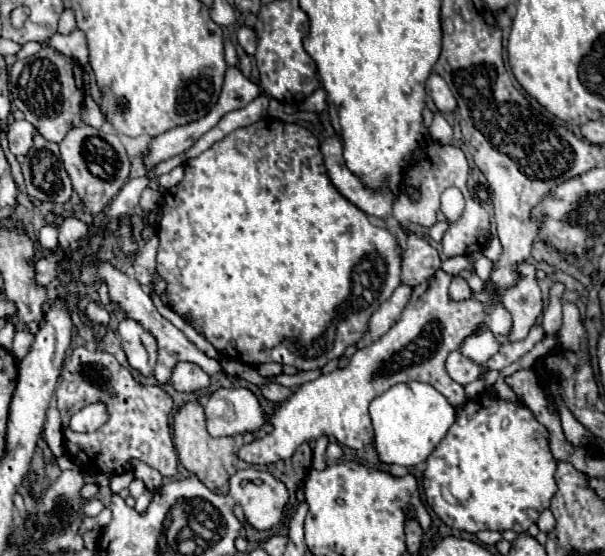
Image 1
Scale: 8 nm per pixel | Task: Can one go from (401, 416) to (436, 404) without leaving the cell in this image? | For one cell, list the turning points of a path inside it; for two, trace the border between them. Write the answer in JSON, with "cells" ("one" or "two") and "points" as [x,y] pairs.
{"cells":"one","points":[[418,407]]}

